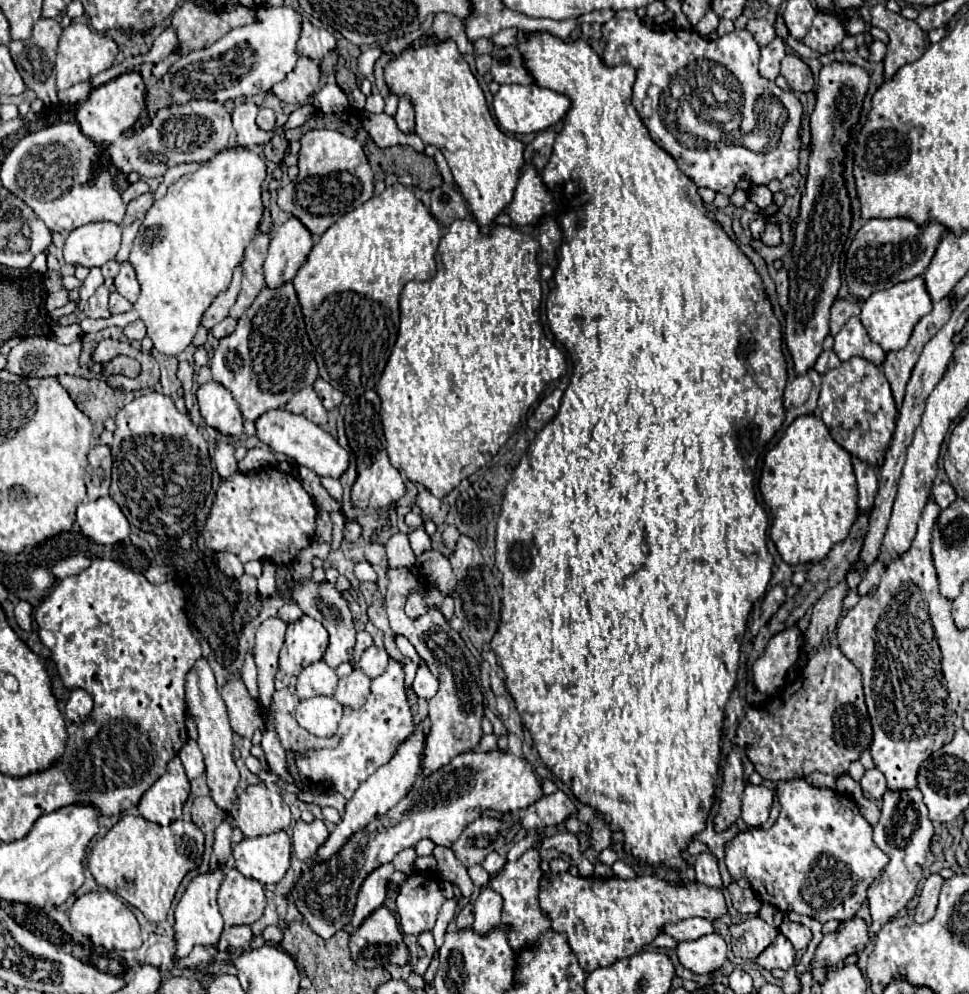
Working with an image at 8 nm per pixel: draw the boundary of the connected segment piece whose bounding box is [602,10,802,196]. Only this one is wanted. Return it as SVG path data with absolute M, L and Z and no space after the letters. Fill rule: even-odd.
M618 10L614 18L602 26L602 34L606 40L602 54L604 64L618 66L628 62L636 68L638 74L634 82L632 104L646 124L650 138L656 140L676 160L678 168L692 178L696 186L706 186L714 192L730 196L740 180L748 180L750 184L768 184L772 180L786 178L798 168L802 104L794 92L782 90L774 82L760 76L760 46L748 30L732 30L716 40L702 38L698 32L684 28L654 32L640 22L636 12ZM706 90L710 90L716 98L714 108L724 108L730 112L728 122L718 122L712 118L710 106L704 102Z

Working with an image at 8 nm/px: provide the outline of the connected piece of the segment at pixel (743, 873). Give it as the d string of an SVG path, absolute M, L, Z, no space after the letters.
M788 780L788 782L782 782L778 784L778 802L780 802L780 816L778 820L774 822L774 826L770 830L758 830L758 828L750 828L746 832L740 832L726 848L726 866L728 866L728 872L732 874L734 880L738 878L746 878L752 886L752 890L756 892L756 896L766 902L766 904L772 904L776 906L780 912L796 912L796 914L802 914L802 916L810 916L810 918L816 918L818 922L828 922L828 920L850 920L854 918L854 914L860 910L860 906L866 902L866 890L868 886L880 876L880 872L884 870L884 866L888 864L888 856L872 842L872 826L862 818L862 814L858 812L858 806L856 802L850 798L850 796L844 796L836 790L822 790L822 788L816 788L812 786L810 782L806 780Z

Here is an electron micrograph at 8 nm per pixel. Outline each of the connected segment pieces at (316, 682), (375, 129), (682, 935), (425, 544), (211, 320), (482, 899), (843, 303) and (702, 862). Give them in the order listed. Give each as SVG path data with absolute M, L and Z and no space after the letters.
M324 660L310 664L298 674L298 684L296 684L296 694L300 698L312 698L312 696L332 696L336 688L338 676L336 670L330 668Z
M366 112L366 118L364 118L364 128L368 130L368 134L374 138L374 142L380 146L380 148L386 148L386 146L394 146L394 144L408 144L412 146L414 150L422 152L424 150L424 142L414 134L414 132L408 132L404 134L396 120L388 114L368 114Z
M686 918L680 924L664 926L664 932L670 934L670 936L674 936L678 942L692 942L692 940L698 940L702 936L714 934L716 928L706 918Z
M416 528L414 532L410 532L410 546L412 546L416 556L420 556L426 550L430 550L430 536L426 534L424 528Z
M238 266L238 268L234 270L234 278L232 278L232 284L228 286L228 290L220 292L220 294L214 298L214 302L210 304L210 308L204 312L204 316L202 316L202 326L204 326L206 330L212 330L214 324L222 322L222 320L228 316L228 310L230 310L230 306L236 302L236 296L238 296L238 290L240 290L240 276L242 276L242 268Z
M482 888L478 900L474 902L474 930L480 936L490 934L500 924L500 912L502 912L502 898L492 888Z
M836 300L830 310L830 332L836 336L850 316L860 314L860 302L856 300Z
M702 852L694 858L694 870L696 870L698 882L712 886L712 888L722 888L718 864L716 864L716 858L710 852Z

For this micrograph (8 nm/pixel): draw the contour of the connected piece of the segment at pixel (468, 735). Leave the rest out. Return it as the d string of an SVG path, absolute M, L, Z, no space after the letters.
M388 568L388 590L386 590L386 612L390 620L390 628L394 634L402 634L412 642L416 648L418 656L426 662L430 672L440 680L440 690L436 696L428 702L430 708L430 720L432 728L426 738L426 748L424 748L424 774L436 772L440 766L448 764L456 754L474 750L482 738L482 686L480 686L480 664L464 644L462 636L450 628L448 620L440 612L440 608L432 606L428 608L426 614L418 618L410 618L404 612L406 598L412 592L424 594L428 590L426 580L416 568Z

